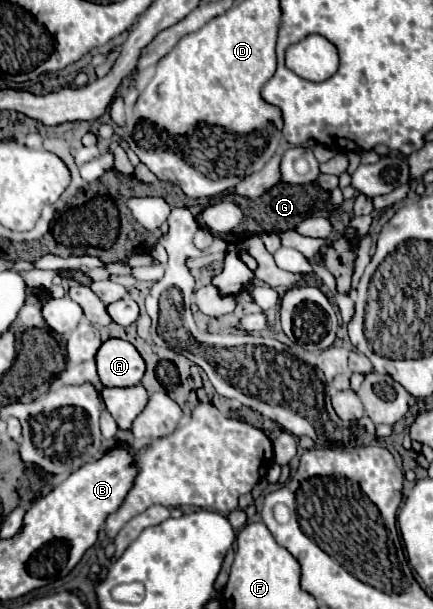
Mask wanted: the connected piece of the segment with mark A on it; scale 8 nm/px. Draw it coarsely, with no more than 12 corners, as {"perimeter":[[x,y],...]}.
{"perimeter":[[109,339],[97,353],[105,387],[133,387],[145,361],[131,343]]}

